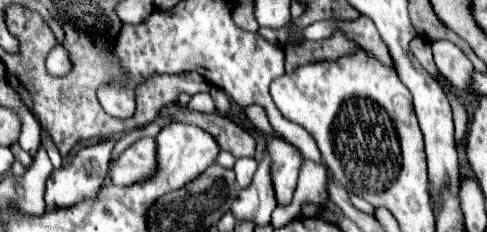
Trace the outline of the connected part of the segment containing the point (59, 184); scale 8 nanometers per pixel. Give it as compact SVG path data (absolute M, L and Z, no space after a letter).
M106 140L106 142L100 142L96 146L88 146L88 148L82 148L72 160L70 164L66 164L64 168L60 170L54 170L48 178L48 184L46 184L46 210L56 210L56 208L72 208L76 206L80 200L86 200L86 198L96 198L100 186L102 186L102 180L106 176L106 170L108 170L108 160L110 160L110 152L114 148L116 140Z

